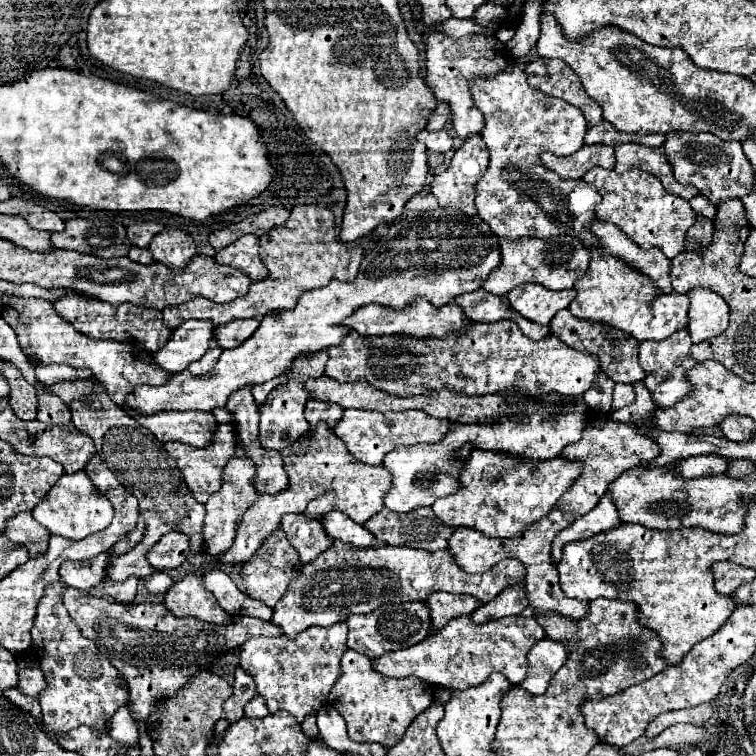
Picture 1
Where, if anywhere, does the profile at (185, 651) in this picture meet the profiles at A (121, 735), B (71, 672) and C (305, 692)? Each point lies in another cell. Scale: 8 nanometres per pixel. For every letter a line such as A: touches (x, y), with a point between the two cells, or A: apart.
A: touches (131, 716)
B: touches (87, 637)
C: touches (261, 635)

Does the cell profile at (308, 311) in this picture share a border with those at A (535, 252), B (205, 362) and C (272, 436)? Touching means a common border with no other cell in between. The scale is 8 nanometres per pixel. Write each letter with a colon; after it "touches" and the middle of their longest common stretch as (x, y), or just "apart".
A: touches (499, 262)
B: touches (209, 370)
C: touches (303, 354)

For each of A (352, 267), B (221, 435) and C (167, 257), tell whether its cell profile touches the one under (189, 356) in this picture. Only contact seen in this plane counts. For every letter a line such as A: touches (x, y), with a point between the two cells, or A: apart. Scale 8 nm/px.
A: touches (197, 319)
B: apart
C: apart

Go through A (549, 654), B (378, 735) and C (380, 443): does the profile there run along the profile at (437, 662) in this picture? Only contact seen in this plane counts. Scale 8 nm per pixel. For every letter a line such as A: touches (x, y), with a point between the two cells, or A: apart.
A: touches (526, 659)
B: touches (400, 677)
C: apart

